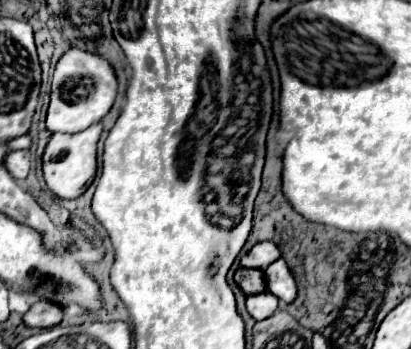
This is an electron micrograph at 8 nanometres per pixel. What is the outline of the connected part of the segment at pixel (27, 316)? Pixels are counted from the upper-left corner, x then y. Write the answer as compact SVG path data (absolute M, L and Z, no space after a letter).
M36 301L30 305L30 309L22 317L26 327L38 327L48 329L52 325L58 325L62 321L62 309L48 301Z

